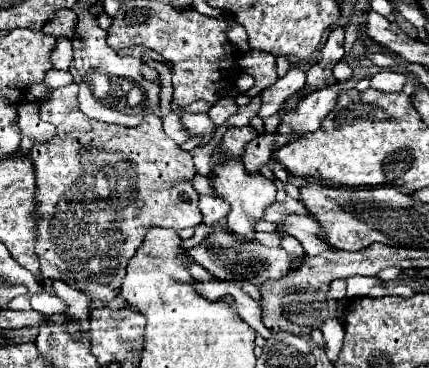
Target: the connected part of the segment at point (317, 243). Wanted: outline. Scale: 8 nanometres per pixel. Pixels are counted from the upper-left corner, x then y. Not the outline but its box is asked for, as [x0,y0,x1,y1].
[277,214,329,256]

